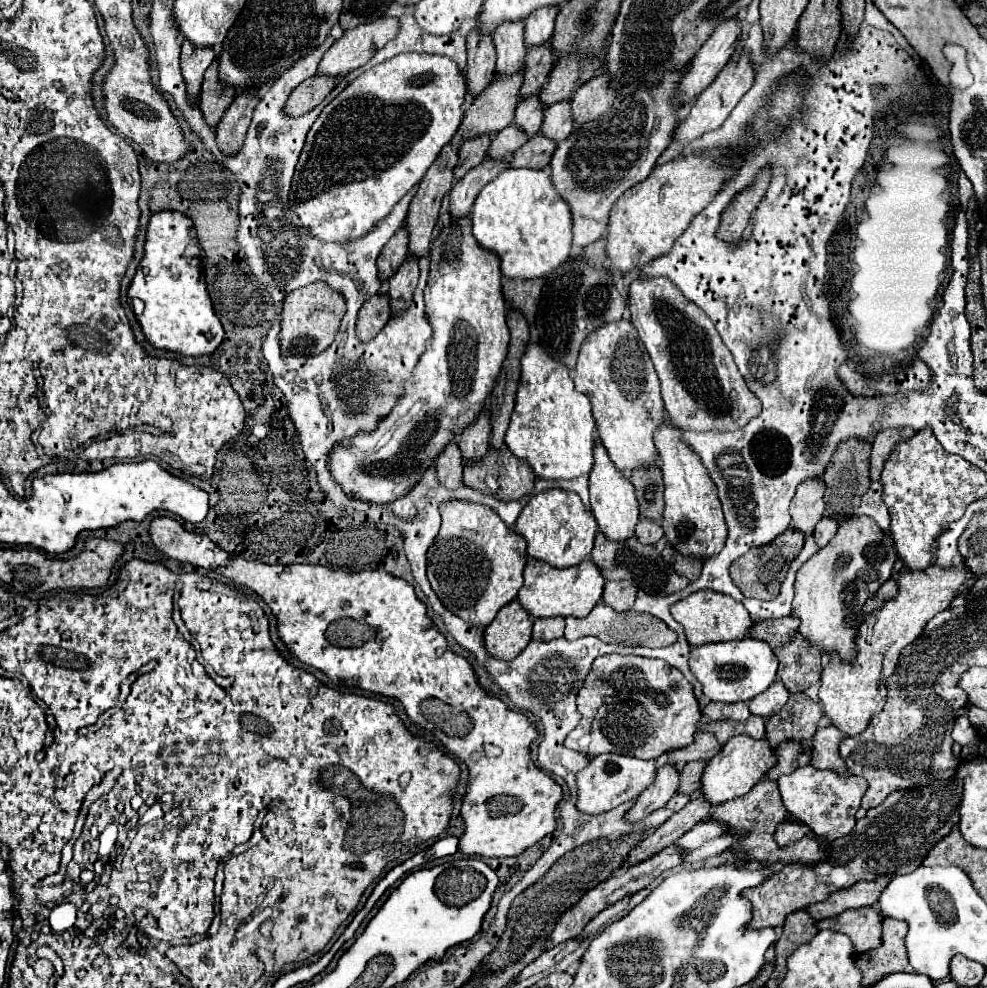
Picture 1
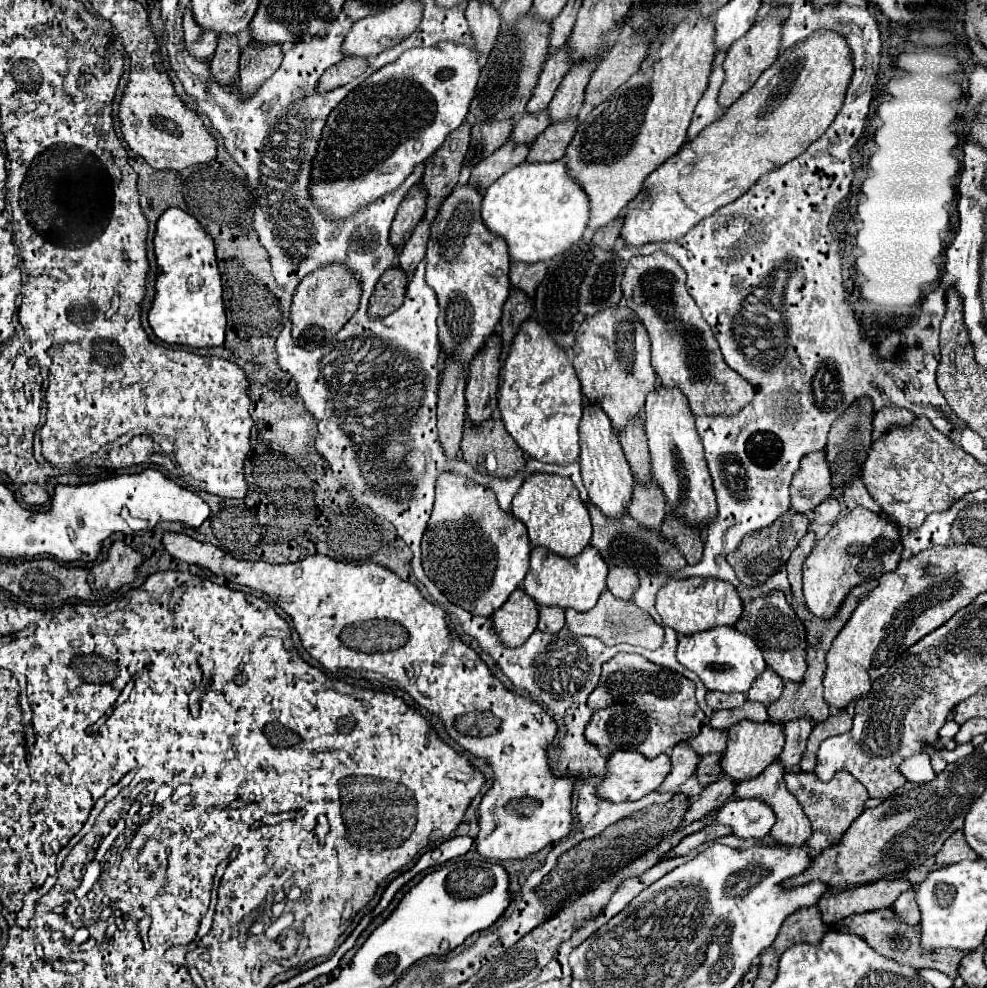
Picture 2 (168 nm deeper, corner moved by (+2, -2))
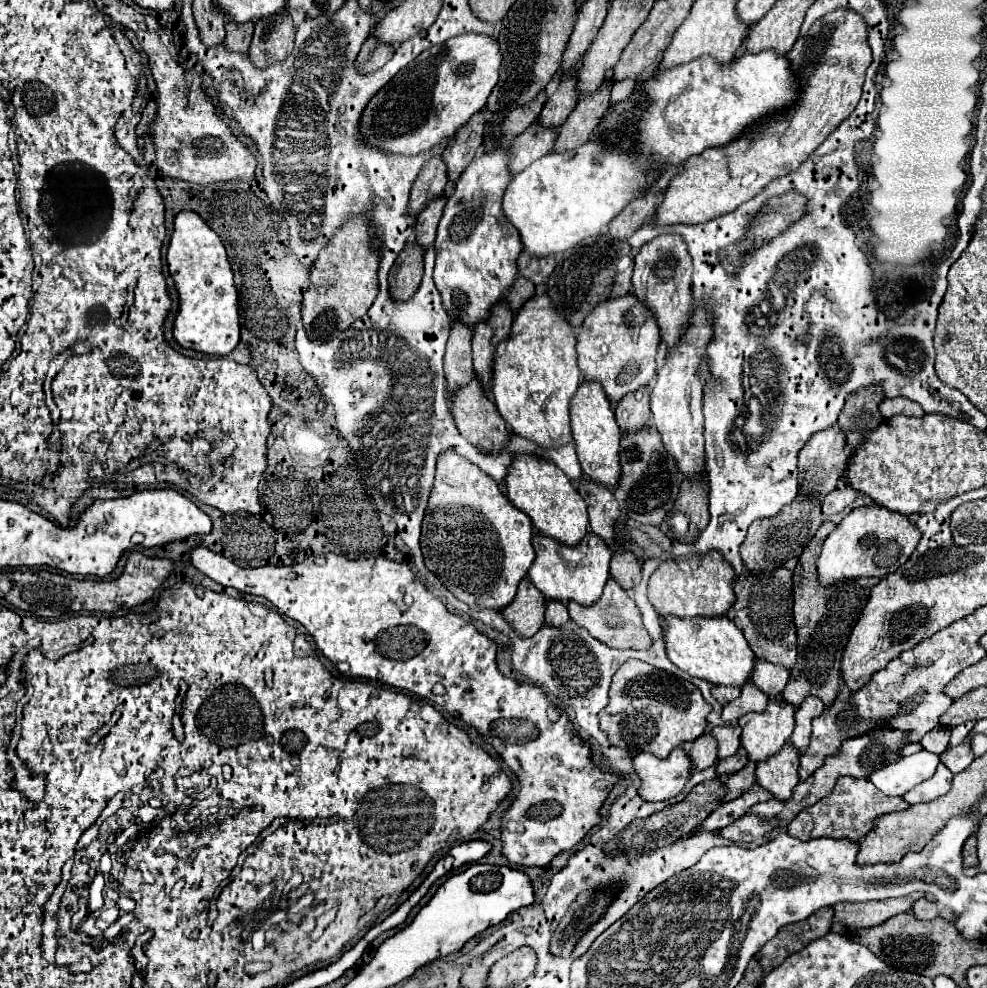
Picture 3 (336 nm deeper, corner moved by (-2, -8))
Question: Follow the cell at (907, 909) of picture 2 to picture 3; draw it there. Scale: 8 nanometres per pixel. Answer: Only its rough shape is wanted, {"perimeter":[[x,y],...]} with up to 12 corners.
{"perimeter":[[928,899],[914,903],[914,915],[922,921],[936,919],[938,905]]}

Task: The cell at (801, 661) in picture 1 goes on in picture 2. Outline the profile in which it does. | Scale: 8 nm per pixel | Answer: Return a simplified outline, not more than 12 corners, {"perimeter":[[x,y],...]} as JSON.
{"perimeter":[[782,593],[736,623],[784,681],[804,679],[806,629]]}

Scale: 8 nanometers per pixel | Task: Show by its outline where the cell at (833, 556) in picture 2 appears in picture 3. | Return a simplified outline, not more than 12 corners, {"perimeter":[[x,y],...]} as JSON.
{"perimeter":[[880,505],[858,507],[826,537],[822,585],[894,573],[918,527]]}

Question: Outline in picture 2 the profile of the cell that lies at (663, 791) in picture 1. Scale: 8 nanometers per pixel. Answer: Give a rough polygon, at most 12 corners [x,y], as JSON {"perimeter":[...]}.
{"perimeter":[[688,743],[670,753],[672,769],[658,793],[678,793],[700,757]]}

